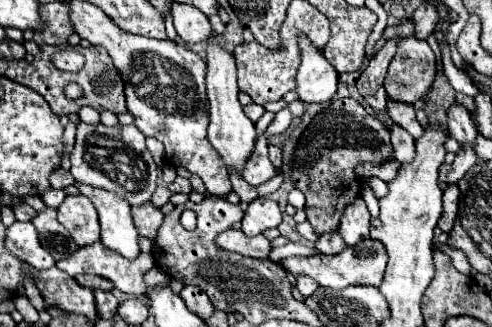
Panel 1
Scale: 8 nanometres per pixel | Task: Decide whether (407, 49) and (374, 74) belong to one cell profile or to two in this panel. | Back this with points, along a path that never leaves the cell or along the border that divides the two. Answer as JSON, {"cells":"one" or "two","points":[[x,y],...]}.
{"cells":"two","points":[[388,98],[384,88],[384,79],[395,54],[397,38]]}

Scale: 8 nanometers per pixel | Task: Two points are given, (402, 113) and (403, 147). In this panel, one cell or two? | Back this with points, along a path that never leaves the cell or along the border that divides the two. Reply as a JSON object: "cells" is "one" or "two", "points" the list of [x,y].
{"cells":"two","points":[[393,123],[399,124],[403,129],[406,129],[415,139]]}

